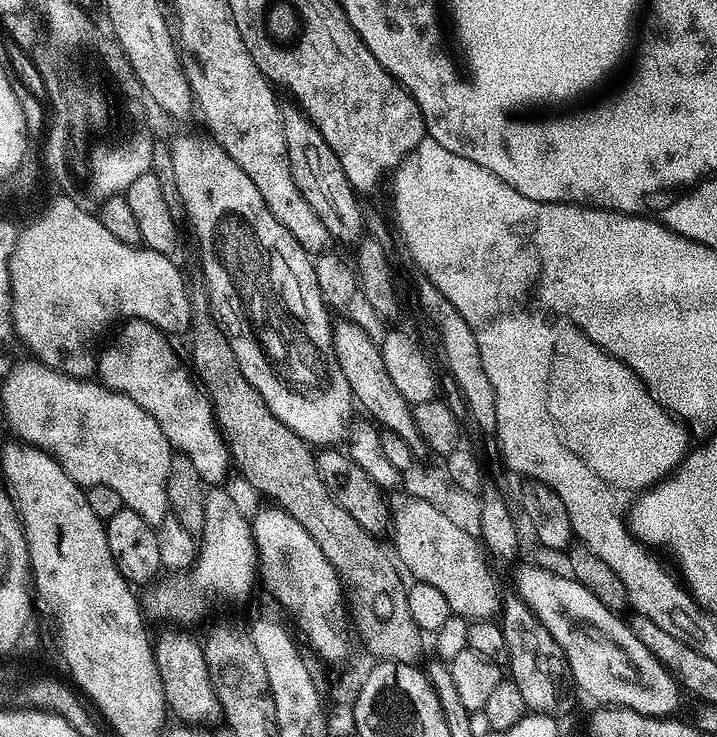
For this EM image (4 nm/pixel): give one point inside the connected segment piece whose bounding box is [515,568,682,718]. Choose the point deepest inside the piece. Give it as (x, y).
(605, 659)

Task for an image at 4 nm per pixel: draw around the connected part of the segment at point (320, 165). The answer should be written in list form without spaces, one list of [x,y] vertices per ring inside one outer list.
[[[285,107],[282,112],[284,118],[284,137],[286,138],[286,154],[290,162],[290,174],[294,178],[294,186],[310,202],[314,214],[322,218],[322,226],[326,226],[329,237],[333,241],[341,240],[344,244],[355,245],[365,235],[365,209],[360,208],[358,194],[350,186],[346,174],[342,170],[342,162],[338,162],[338,154],[330,150],[330,142],[322,138],[318,126],[308,121],[298,108]]]

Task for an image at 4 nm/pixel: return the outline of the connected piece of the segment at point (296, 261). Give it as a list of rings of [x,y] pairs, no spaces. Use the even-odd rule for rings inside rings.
[[[219,146],[211,147],[189,147],[185,157],[174,163],[179,177],[175,195],[184,203],[184,212],[192,219],[200,242],[200,258],[204,262],[204,276],[208,279],[206,291],[212,303],[212,314],[226,334],[230,350],[234,350],[242,374],[246,374],[246,382],[262,394],[273,414],[309,445],[339,445],[339,440],[349,435],[354,401],[350,382],[346,380],[346,374],[342,374],[334,350],[334,320],[328,317],[330,309],[318,290],[313,257],[296,241],[294,234],[290,234],[290,230],[270,214],[266,198],[262,198],[258,186],[254,186],[246,172]]]

